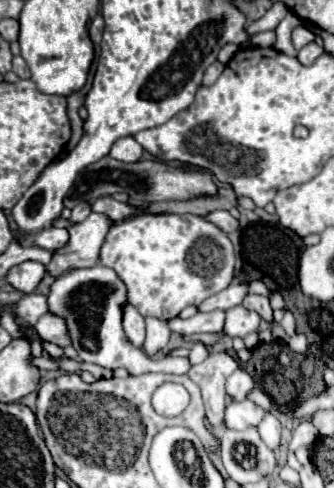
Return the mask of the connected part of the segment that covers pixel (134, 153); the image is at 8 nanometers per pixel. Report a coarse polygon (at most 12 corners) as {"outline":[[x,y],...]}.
{"outline":[[132,136],[114,142],[110,156],[138,162],[144,152]]}

